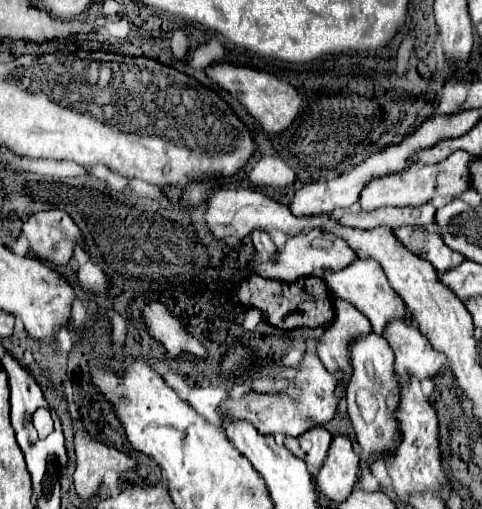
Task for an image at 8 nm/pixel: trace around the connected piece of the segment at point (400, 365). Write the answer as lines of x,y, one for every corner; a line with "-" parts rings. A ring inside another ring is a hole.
411,321
389,323
383,337
395,351
395,373
399,377
433,379
447,361
447,357
435,351
427,337
411,325

